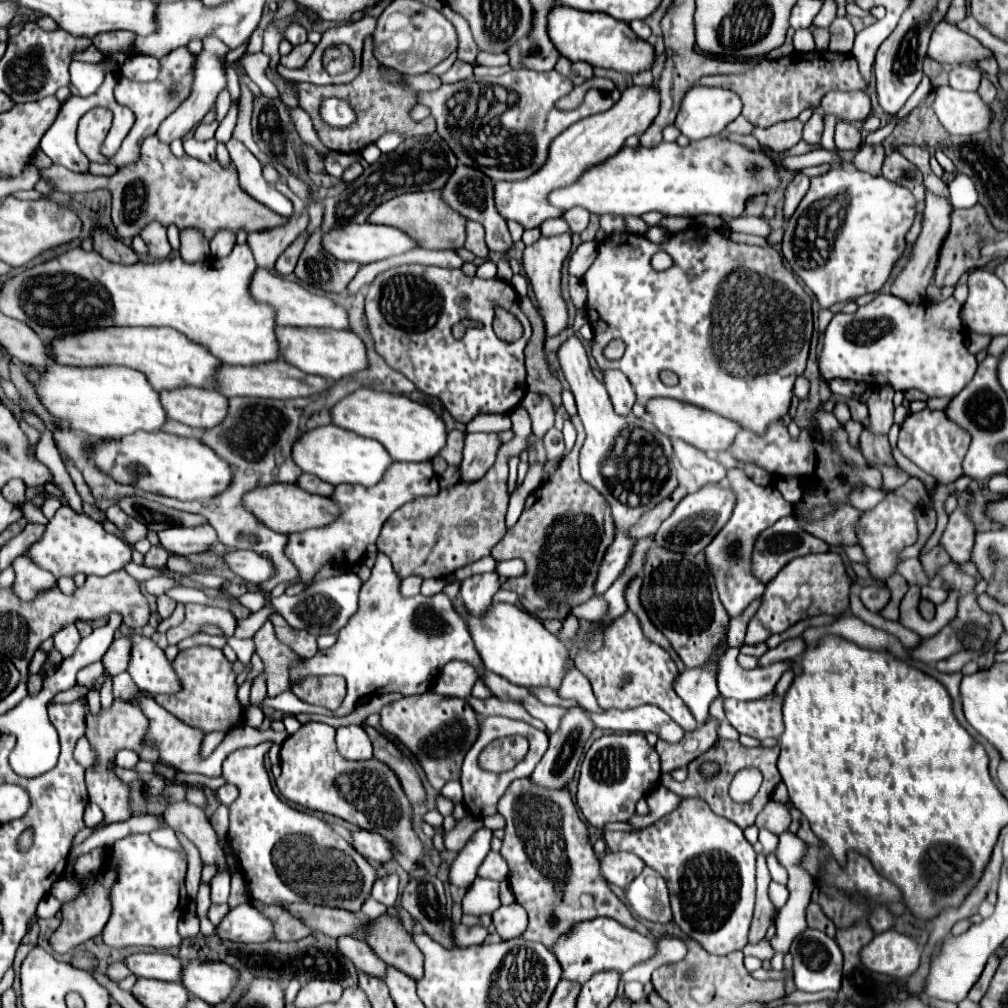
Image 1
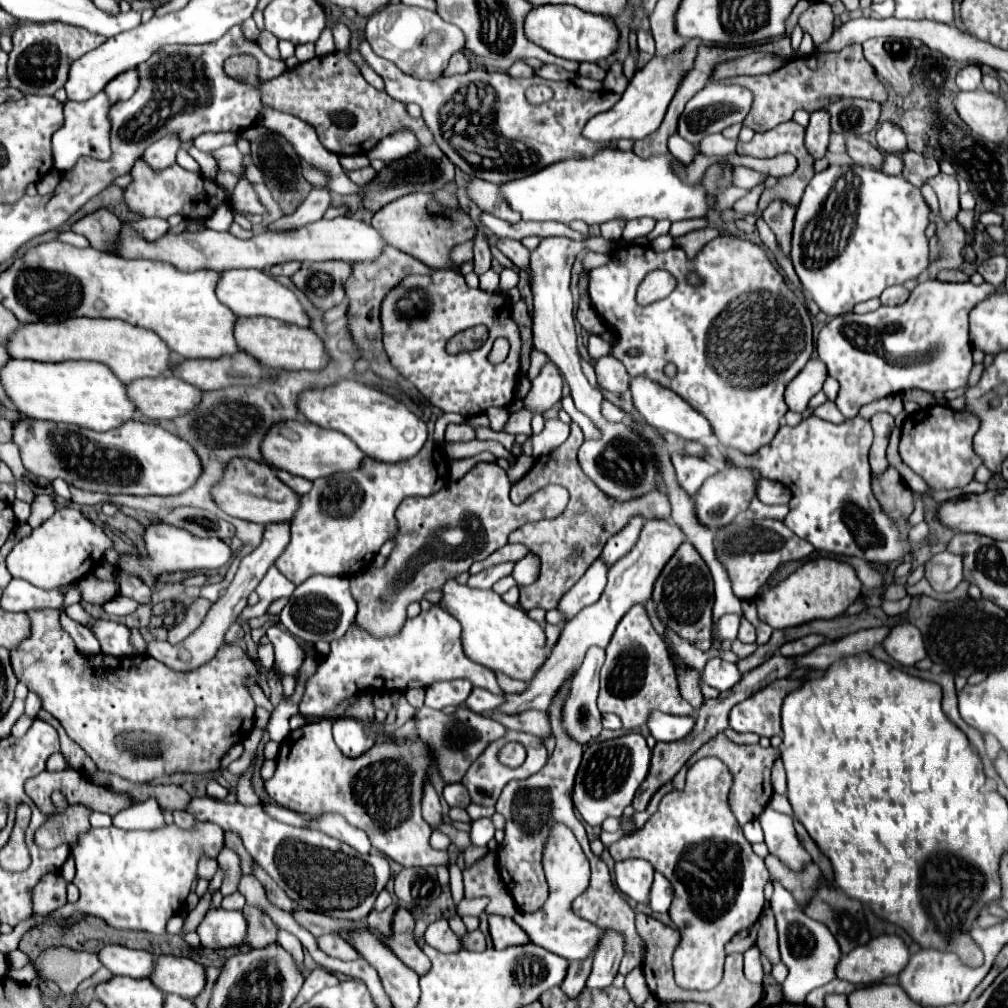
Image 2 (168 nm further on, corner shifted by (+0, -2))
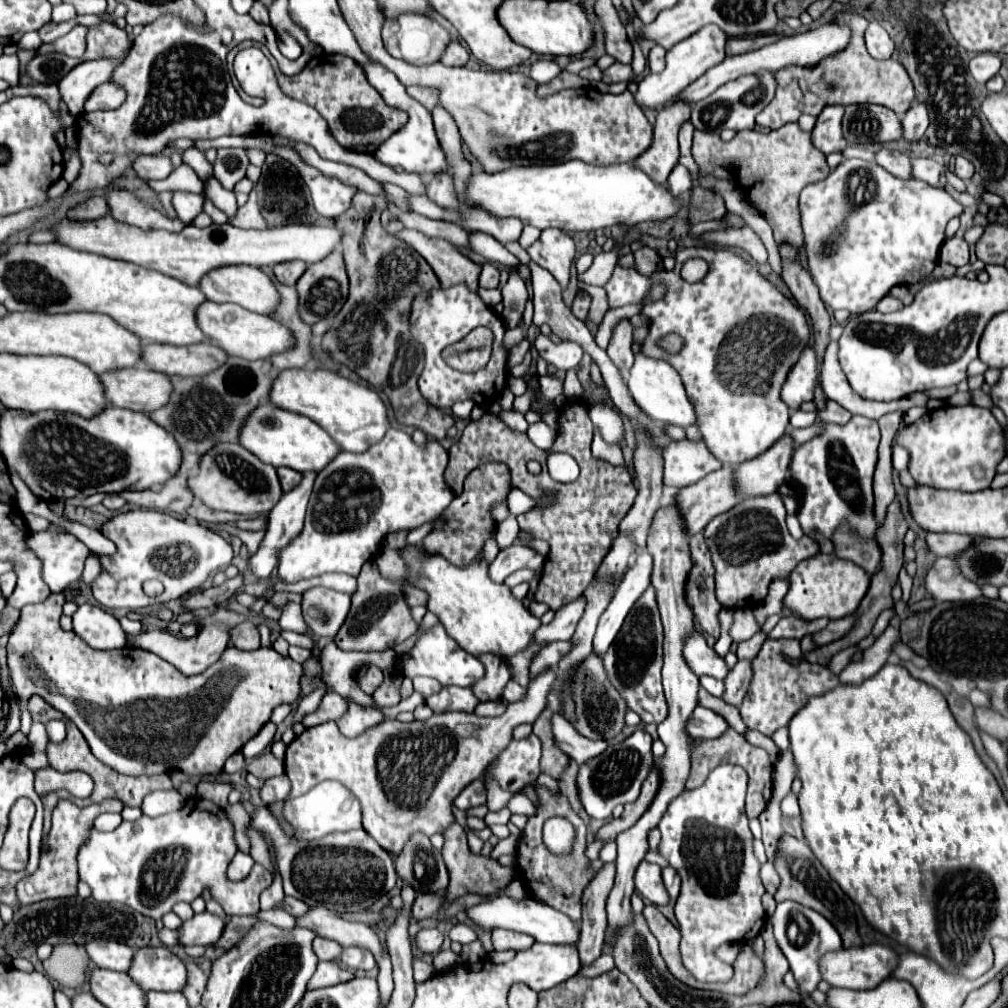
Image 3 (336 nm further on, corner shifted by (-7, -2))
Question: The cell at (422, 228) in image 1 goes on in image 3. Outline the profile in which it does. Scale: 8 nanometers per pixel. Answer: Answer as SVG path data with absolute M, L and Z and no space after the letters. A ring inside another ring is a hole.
M403 229L401 233L397 233L397 237L403 239L405 243L409 243L419 255L423 255L423 259L431 265L437 279L441 281L443 289L463 283L469 287L469 291L477 293L477 289L479 289L477 279L481 273L481 265L477 265L471 259L467 259L465 255L461 255L449 241L431 239L431 237L425 237L423 233L411 231L411 229Z

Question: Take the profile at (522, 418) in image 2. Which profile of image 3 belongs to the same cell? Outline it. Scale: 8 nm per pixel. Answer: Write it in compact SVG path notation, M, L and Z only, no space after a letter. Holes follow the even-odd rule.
M543 375L541 379L541 391L547 401L553 401L557 395L563 393L563 379L553 377L553 375Z

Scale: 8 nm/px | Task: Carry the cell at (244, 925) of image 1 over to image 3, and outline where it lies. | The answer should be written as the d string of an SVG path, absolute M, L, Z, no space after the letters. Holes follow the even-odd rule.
M207 911L193 915L191 919L183 921L181 927L177 929L179 933L179 943L181 945L213 945L219 935L223 933L225 919L219 919Z

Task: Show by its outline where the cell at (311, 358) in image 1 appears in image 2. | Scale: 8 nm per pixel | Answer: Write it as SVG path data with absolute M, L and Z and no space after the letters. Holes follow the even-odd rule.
M240 317L236 323L236 339L242 351L256 355L260 363L272 369L284 371L322 371L330 363L330 355L326 353L324 341L312 331L288 323L280 323L276 319L264 317Z

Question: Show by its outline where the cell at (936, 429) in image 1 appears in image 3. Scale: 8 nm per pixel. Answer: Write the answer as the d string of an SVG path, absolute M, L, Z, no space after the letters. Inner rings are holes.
M977 405L941 407L929 411L897 433L897 443L909 451L907 471L919 485L957 491L983 491L995 477L997 463L1005 457L1003 431L989 409ZM951 413L963 413L961 419L951 421Z

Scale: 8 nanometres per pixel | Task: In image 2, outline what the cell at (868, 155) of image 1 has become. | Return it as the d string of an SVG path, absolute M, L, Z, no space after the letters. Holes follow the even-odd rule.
M882 123L876 133L876 147L884 153L900 153L906 149L906 137L900 127L892 123Z

